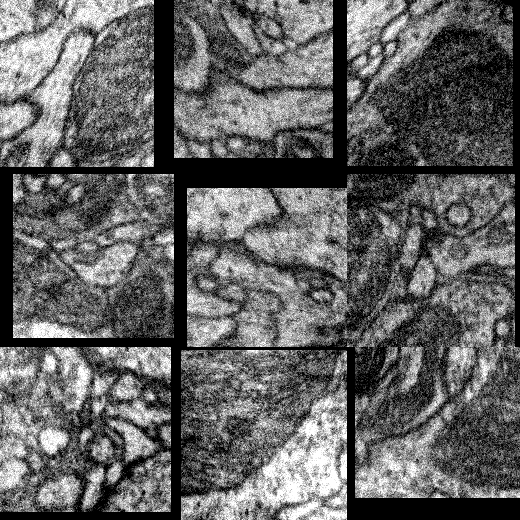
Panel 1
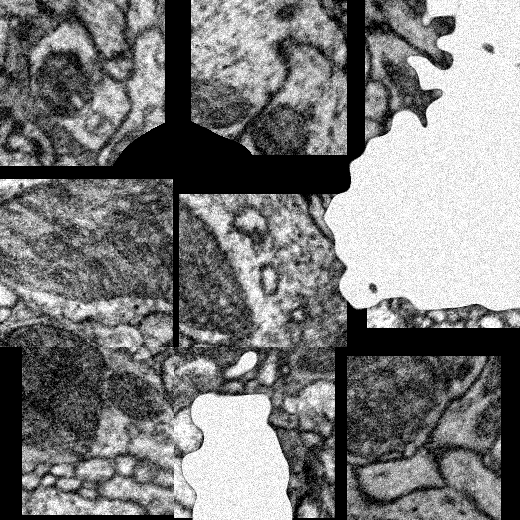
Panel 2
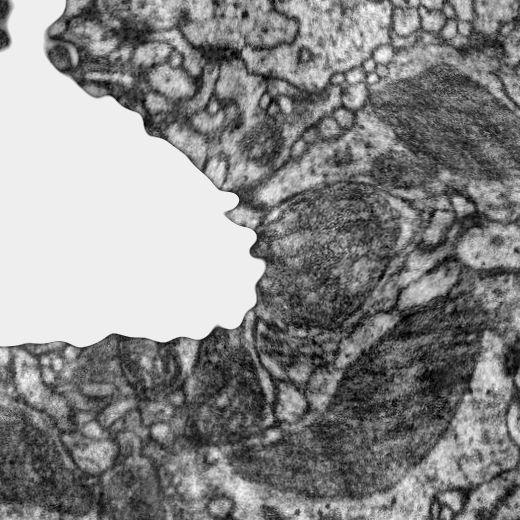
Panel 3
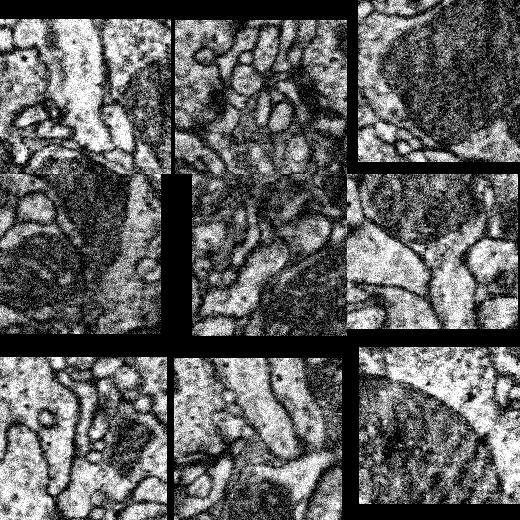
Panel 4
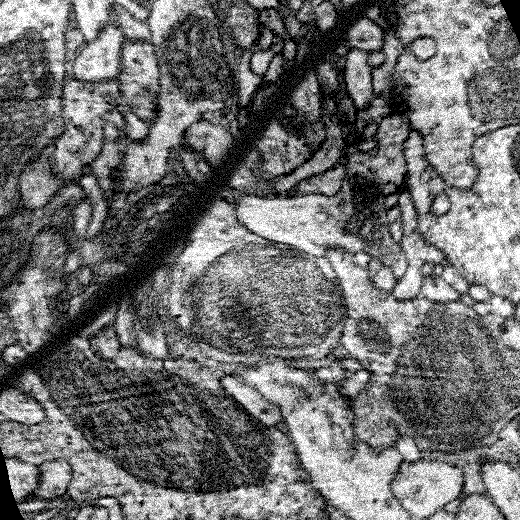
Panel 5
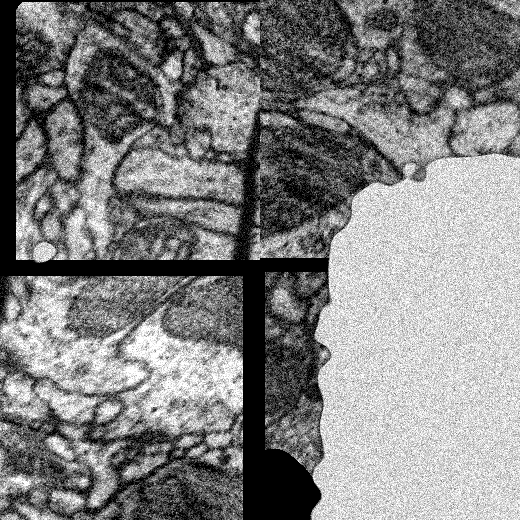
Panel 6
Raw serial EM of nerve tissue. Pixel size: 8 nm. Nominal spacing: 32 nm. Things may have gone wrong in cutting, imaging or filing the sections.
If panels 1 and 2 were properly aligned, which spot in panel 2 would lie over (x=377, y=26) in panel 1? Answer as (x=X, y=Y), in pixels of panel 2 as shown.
(x=31, y=495)

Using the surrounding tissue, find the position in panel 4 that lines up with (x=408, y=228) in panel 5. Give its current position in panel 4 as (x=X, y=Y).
(x=88, y=414)

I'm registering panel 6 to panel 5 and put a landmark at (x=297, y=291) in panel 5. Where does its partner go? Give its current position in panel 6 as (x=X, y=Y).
(x=297, y=22)

